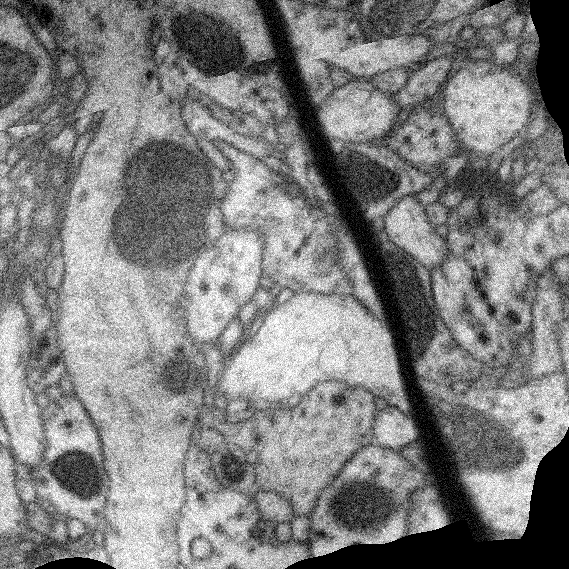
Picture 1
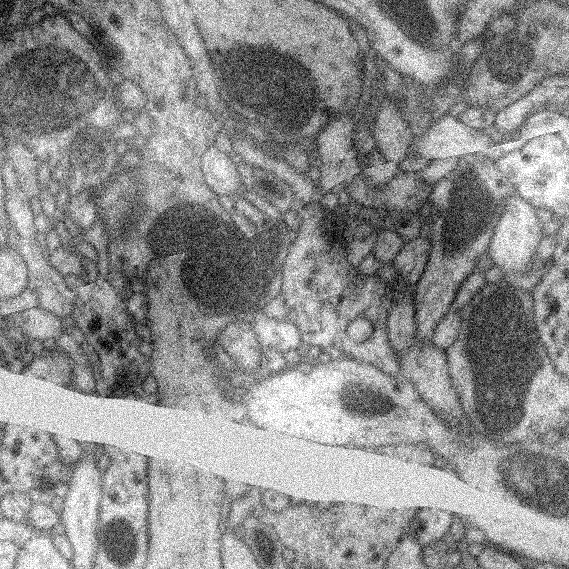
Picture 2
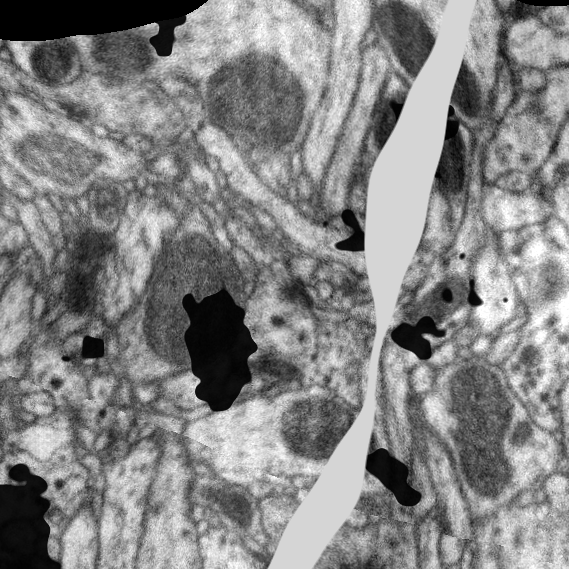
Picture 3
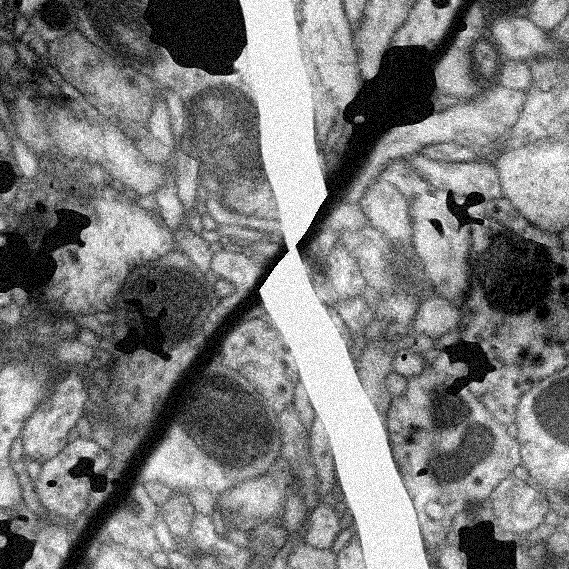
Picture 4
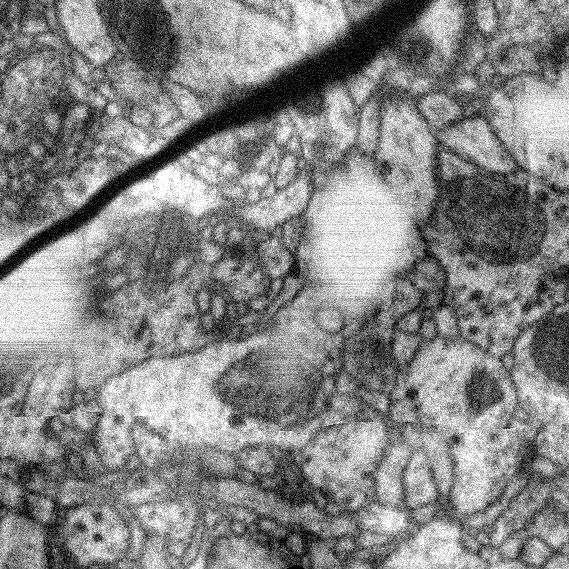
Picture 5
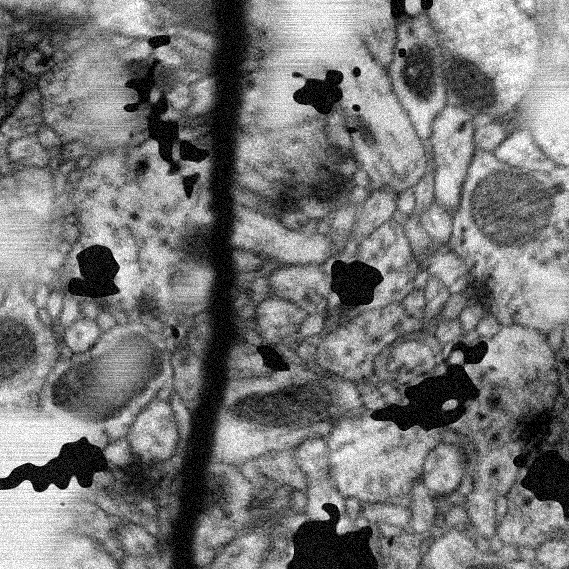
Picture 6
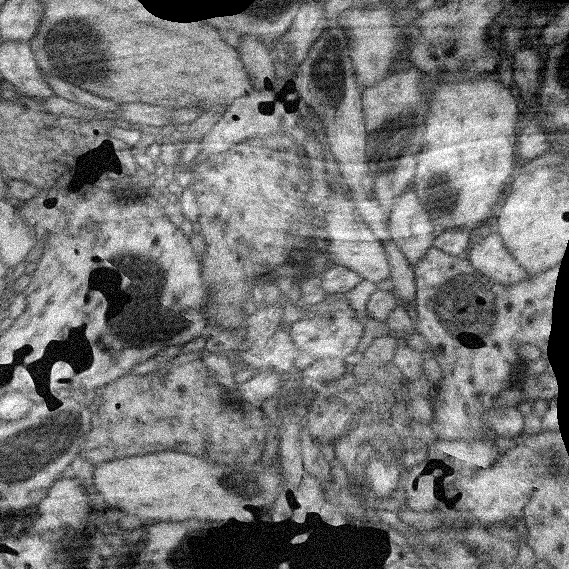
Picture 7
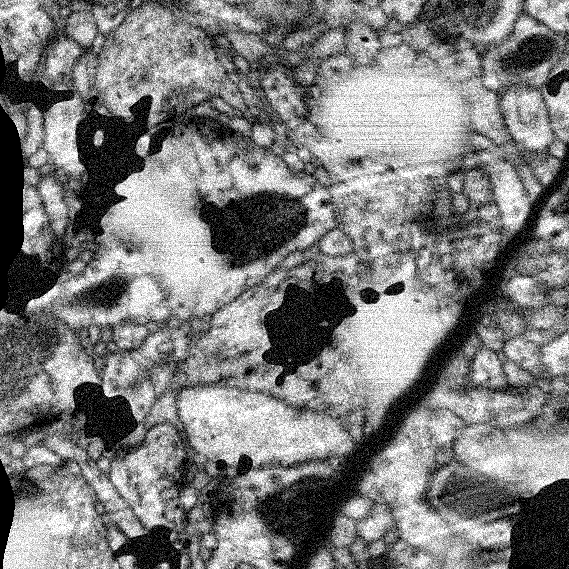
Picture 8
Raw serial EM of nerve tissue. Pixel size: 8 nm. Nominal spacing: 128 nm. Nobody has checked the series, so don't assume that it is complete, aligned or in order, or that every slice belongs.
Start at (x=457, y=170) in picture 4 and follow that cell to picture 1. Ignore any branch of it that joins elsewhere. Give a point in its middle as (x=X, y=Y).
(x=359, y=113)

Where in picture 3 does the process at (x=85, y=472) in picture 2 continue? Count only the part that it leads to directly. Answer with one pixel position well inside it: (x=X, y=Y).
(x=79, y=558)

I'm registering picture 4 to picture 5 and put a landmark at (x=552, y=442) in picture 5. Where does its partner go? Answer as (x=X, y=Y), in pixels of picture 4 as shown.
(x=504, y=495)

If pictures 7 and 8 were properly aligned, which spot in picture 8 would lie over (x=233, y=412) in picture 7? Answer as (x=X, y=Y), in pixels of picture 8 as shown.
(x=343, y=330)

